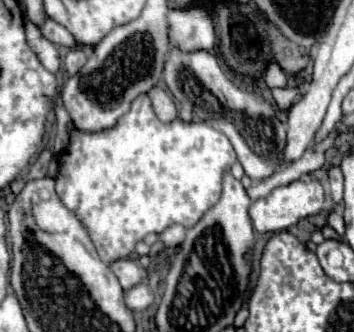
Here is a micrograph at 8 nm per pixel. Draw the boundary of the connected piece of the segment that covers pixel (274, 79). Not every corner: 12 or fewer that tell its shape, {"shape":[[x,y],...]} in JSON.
{"shape":[[276,63],[268,65],[264,81],[270,89],[286,87],[286,75]]}

